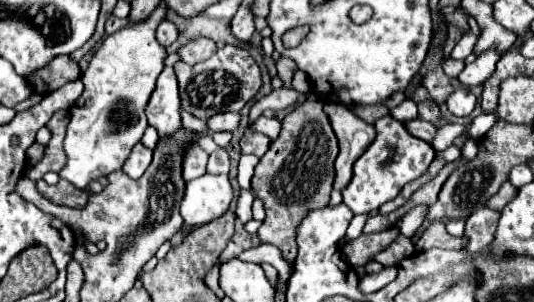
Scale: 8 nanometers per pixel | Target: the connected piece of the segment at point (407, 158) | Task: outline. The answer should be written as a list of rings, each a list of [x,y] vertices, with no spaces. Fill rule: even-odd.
[[[383,117],[383,119],[375,121],[375,129],[377,129],[375,141],[355,161],[353,177],[351,177],[349,185],[343,189],[343,203],[357,215],[373,213],[383,203],[395,199],[399,195],[399,191],[403,189],[403,185],[421,177],[427,171],[429,163],[435,159],[435,149],[427,141],[421,141],[421,139],[413,137],[411,133],[407,133],[405,123],[401,123],[393,117]],[[387,159],[391,159],[391,163],[383,167],[383,161],[387,161]]]

